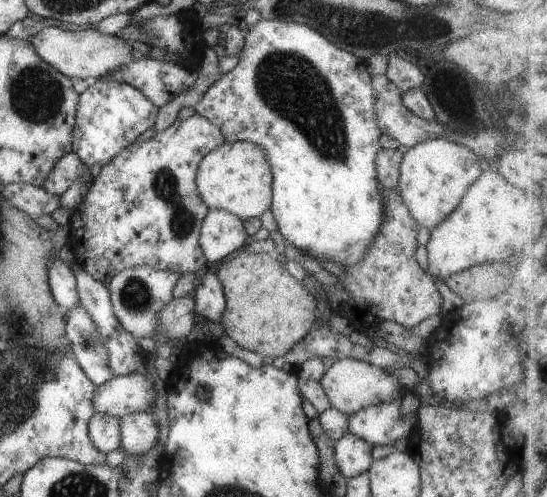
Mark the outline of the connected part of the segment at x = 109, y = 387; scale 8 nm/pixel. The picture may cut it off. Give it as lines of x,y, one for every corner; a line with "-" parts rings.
138,372
111,377
101,386
96,386
91,397
95,413
103,413
120,419
131,413
149,412
150,405
154,399
152,384

